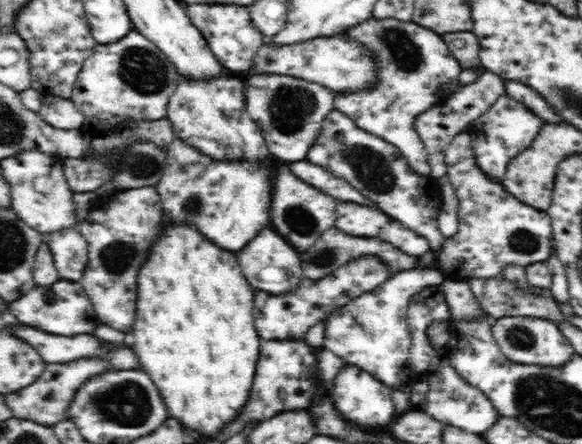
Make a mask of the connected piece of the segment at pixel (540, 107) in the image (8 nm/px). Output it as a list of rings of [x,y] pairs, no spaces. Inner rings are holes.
[[[504,79],[504,83],[506,83],[507,96],[522,102],[542,118],[546,124],[564,124],[564,122],[566,122],[561,116],[557,115],[554,109],[548,107],[548,103],[542,99],[542,96],[540,96],[538,92],[529,88],[529,86],[510,79]]]

